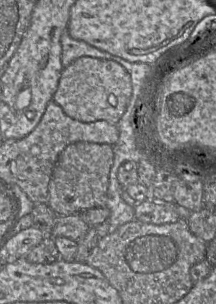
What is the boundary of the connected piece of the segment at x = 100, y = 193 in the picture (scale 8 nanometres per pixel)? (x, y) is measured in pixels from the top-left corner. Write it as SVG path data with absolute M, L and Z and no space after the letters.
M92 142L69 144L59 155L49 183L48 205L58 216L79 214L106 205L109 174L114 160L113 146Z

